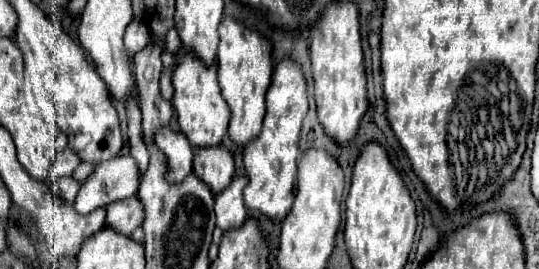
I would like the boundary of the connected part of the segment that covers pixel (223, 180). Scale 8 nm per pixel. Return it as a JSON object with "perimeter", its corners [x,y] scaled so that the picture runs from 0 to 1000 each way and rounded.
{"perimeter":[[[416,543],[360,550],[360,647],[390,691],[397,721],[412,714],[434,662],[434,580]]]}

